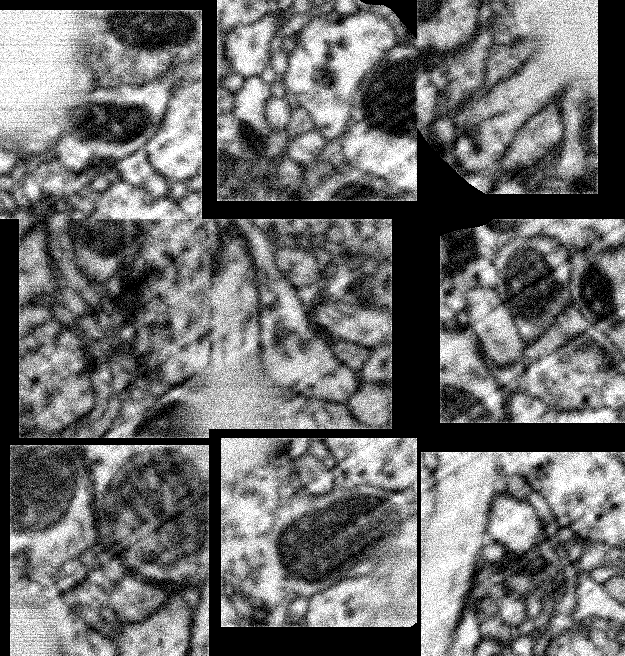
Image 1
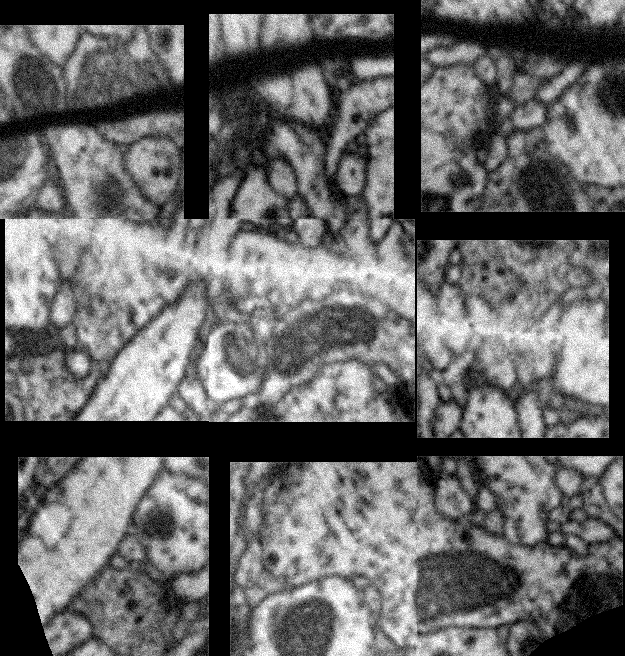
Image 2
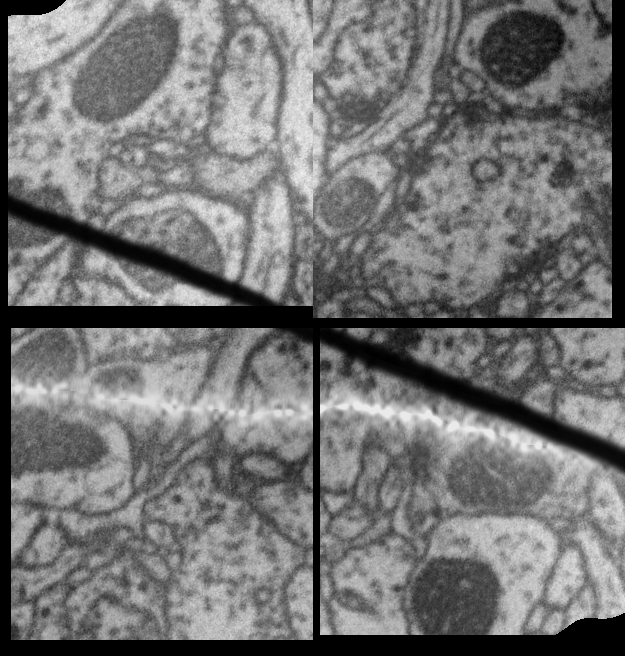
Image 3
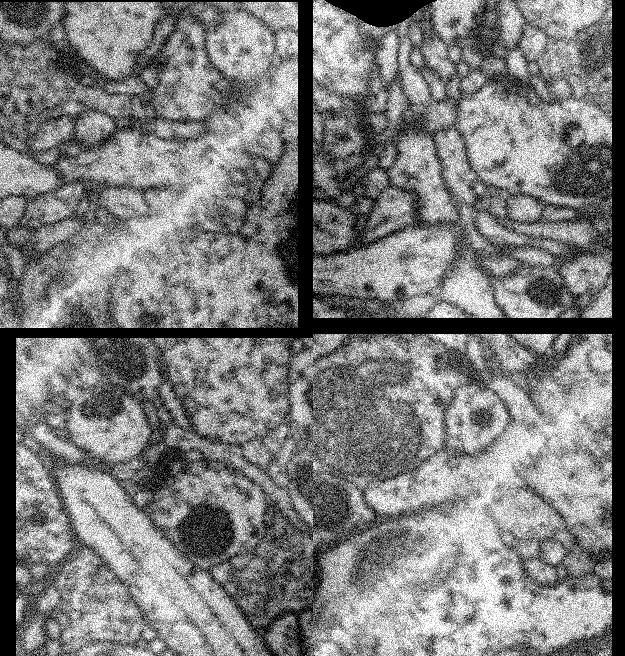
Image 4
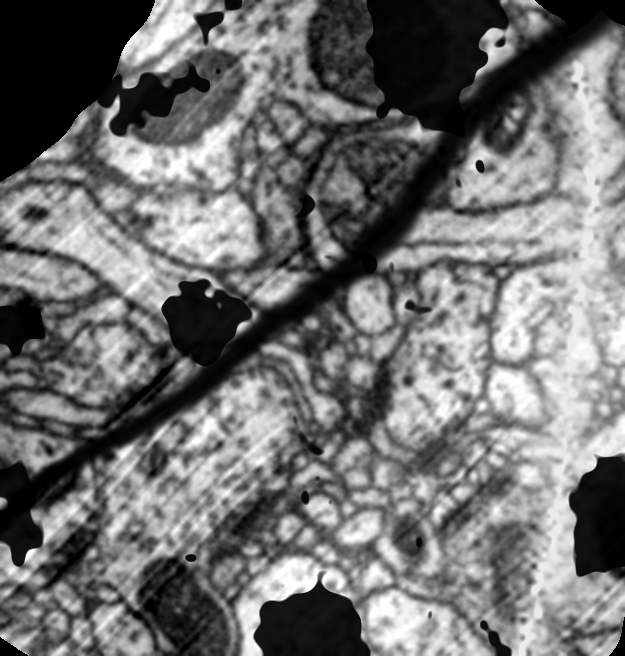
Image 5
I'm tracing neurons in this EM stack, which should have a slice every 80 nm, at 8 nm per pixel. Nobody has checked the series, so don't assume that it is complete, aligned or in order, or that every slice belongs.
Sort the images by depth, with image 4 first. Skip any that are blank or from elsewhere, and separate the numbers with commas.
4, 2, 1, 5, 3

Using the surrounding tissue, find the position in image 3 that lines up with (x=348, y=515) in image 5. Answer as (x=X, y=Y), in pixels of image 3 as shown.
(x=498, y=359)

